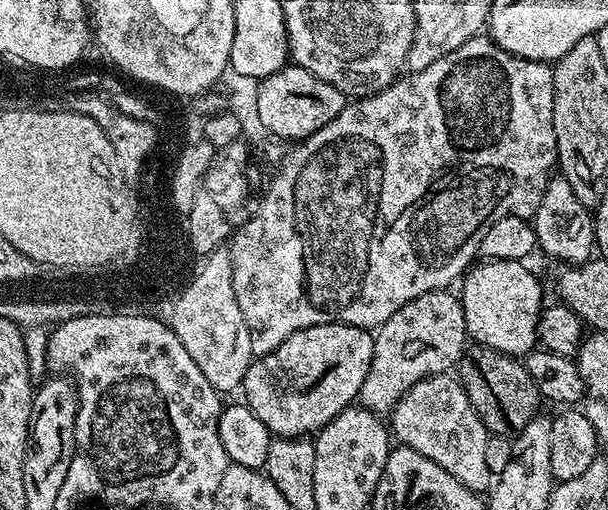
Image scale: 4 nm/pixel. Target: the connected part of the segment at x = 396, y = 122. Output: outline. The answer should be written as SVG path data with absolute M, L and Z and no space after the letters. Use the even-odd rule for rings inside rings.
M477 36L466 40L466 44L462 44L462 48L454 48L454 52L446 52L446 56L442 56L442 60L434 60L434 64L430 64L426 68L405 73L379 94L370 94L366 98L349 101L334 120L330 120L322 129L312 134L316 138L314 142L324 142L324 150L322 150L324 156L322 158L336 160L336 186L340 186L338 192L342 192L342 212L332 214L332 224L336 224L336 226L332 226L332 230L334 230L332 242L338 242L338 246L332 246L332 250L328 250L328 256L326 256L328 270L322 272L322 280L316 280L322 284L322 314L308 308L310 300L306 300L306 304L302 304L300 300L292 300L294 310L288 310L290 304L288 304L288 294L286 294L286 302L284 300L272 302L272 316L270 316L272 322L268 326L264 326L266 330L251 328L252 221L244 223L243 227L237 229L230 238L234 296L238 296L238 308L242 308L242 320L246 320L246 328L250 332L250 348L253 355L259 356L274 352L274 348L278 348L278 344L282 344L290 336L294 336L296 330L305 330L318 324L341 322L363 330L375 331L382 324L386 324L386 320L390 320L390 316L394 316L394 312L398 312L398 308L402 308L402 304L410 304L410 300L414 300L426 292L451 287L453 285L451 282L456 277L457 281L473 265L474 259L480 252L482 236L486 236L486 232L490 232L493 224L498 224L498 220L502 220L506 216L518 216L526 219L533 217L539 206L539 201L542 200L543 193L546 192L547 184L554 177L554 171L558 166L556 137L552 123L553 108L552 66L547 62L535 62L514 56L503 50L497 42L493 42L488 36ZM328 142L338 146L338 152L340 152L340 142L342 142L342 154L332 156L334 146L330 146Z

